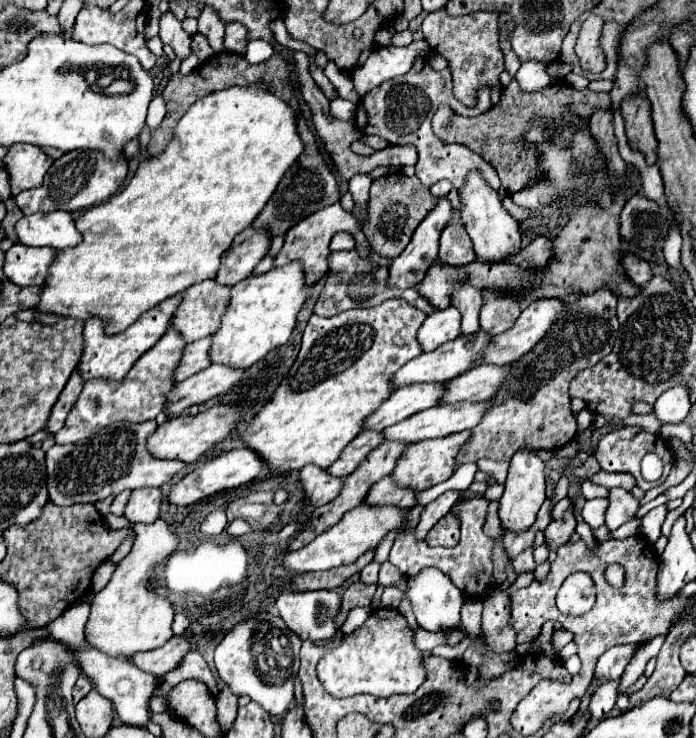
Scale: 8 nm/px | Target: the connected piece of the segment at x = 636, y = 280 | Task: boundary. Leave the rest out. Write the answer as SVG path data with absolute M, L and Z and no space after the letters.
M623 254L621 256L621 266L627 274L627 278L635 284L635 286L643 286L649 282L651 278L651 268L645 260L633 256L633 254Z

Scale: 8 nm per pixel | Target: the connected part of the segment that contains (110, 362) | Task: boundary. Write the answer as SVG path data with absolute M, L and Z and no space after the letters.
M173 296L163 300L161 304L157 304L155 308L147 310L145 314L141 314L125 332L115 334L115 336L105 336L103 332L103 322L101 320L87 320L85 330L83 330L83 350L81 350L81 360L77 364L77 370L81 374L83 380L93 380L93 378L109 378L109 380L121 380L131 366L139 360L141 354L145 354L169 328L171 316L177 310L181 302L181 296Z

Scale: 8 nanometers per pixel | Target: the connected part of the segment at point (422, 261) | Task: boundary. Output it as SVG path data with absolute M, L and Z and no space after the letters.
M439 198L437 206L417 226L409 246L391 262L387 284L395 288L415 288L427 268L437 260L439 236L451 218L451 204L447 198Z

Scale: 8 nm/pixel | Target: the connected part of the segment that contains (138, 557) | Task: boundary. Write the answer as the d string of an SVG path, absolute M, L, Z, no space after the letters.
M163 520L135 524L135 534L137 540L131 552L119 562L109 584L93 596L91 614L85 626L85 640L111 658L123 656L131 660L137 652L155 650L173 636L173 606L167 598L157 596L155 590L149 588L149 580L155 576L157 566L177 548L177 536Z

